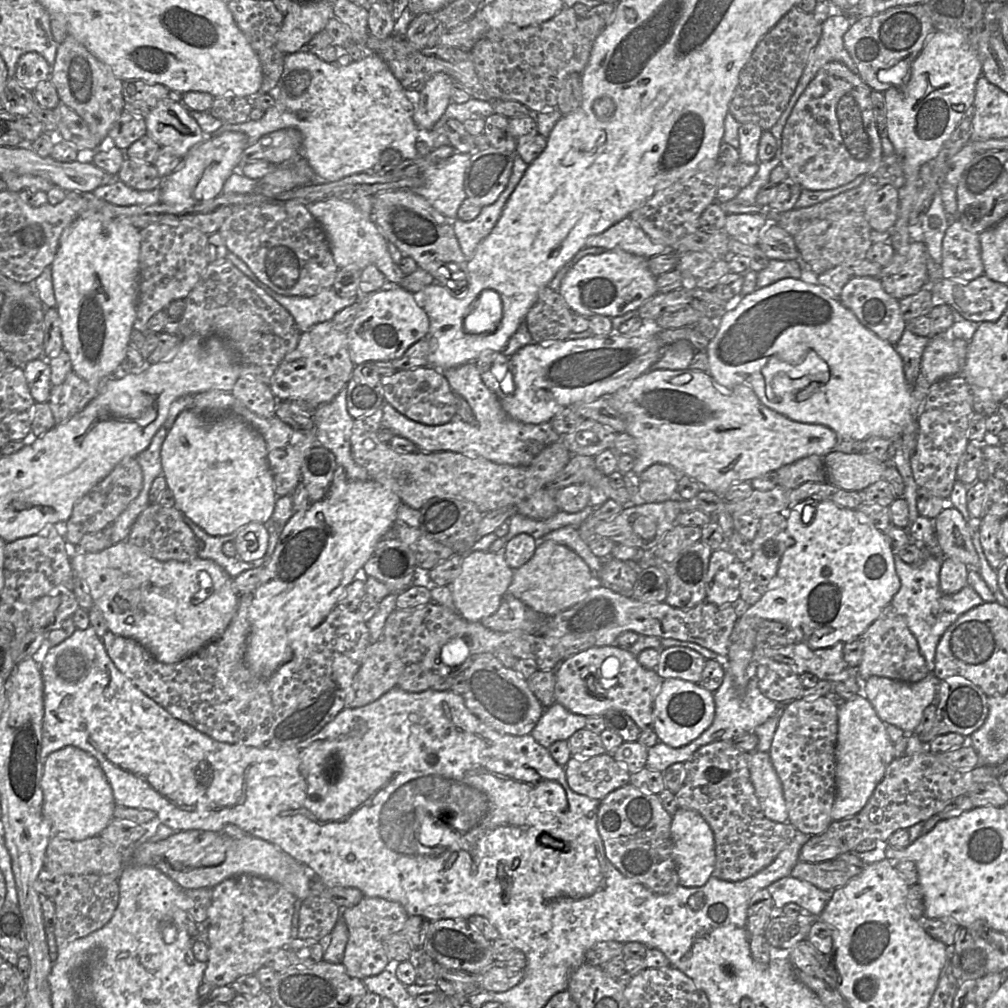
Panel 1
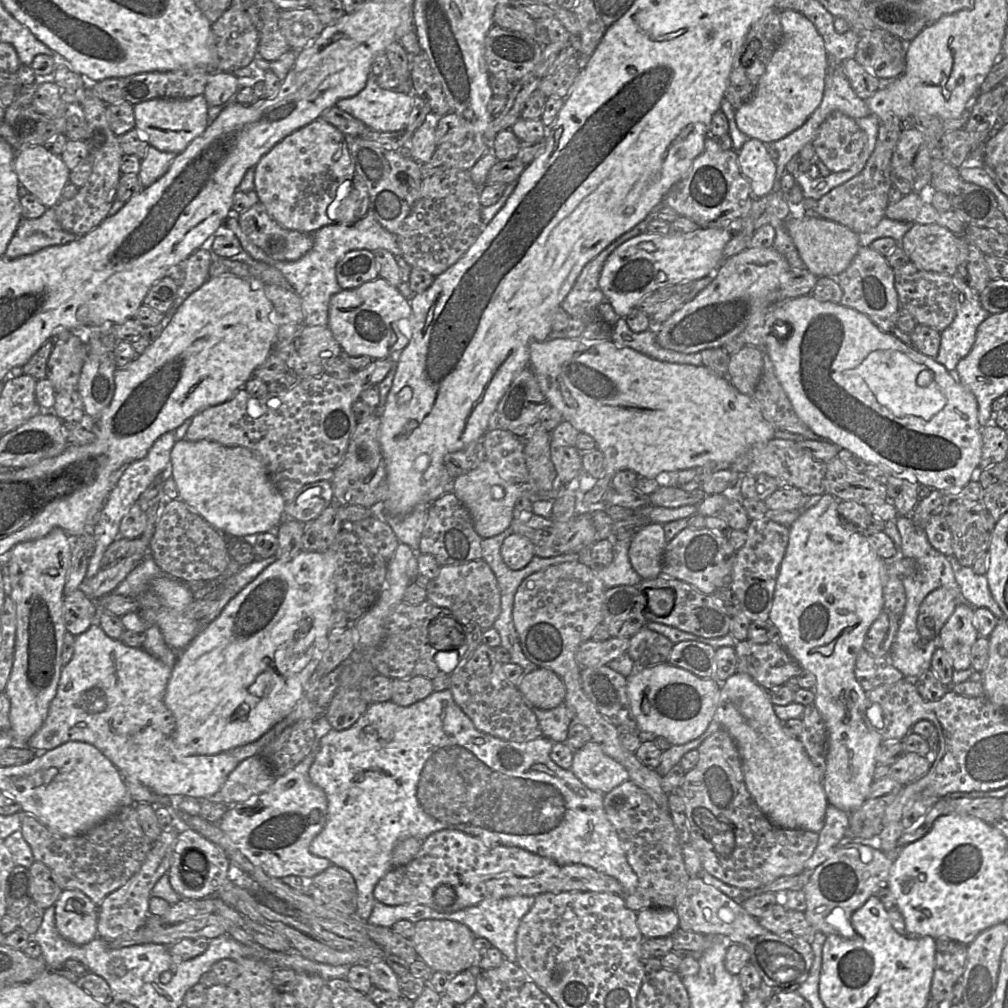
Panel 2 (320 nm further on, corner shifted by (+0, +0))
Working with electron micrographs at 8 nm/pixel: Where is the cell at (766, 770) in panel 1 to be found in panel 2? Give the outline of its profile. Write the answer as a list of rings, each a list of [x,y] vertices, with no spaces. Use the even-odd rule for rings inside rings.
[[[736,672],[720,689],[716,719],[721,724],[721,728],[734,740],[742,760],[742,772],[747,790],[766,818],[778,828],[803,829],[819,833],[825,824],[829,804],[823,787],[823,778],[811,762],[799,738],[785,733],[782,724],[785,721],[781,721],[776,716],[773,707],[769,691],[748,674]]]

